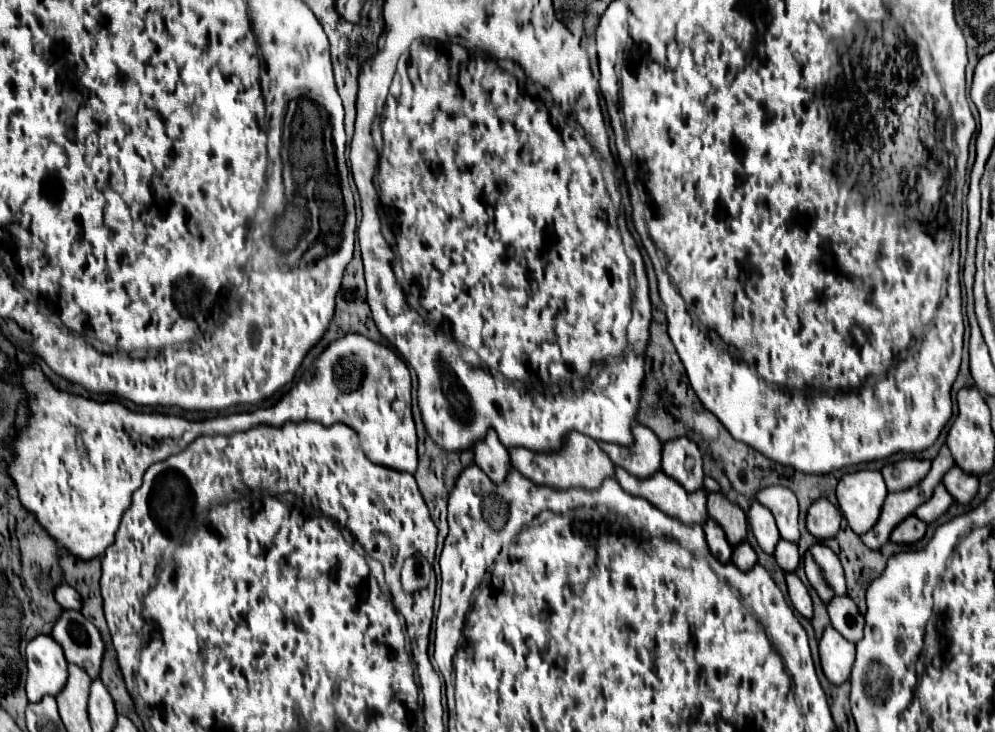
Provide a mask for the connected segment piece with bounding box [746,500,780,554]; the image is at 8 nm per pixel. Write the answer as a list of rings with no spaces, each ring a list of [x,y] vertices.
[[[756,500],[750,504],[750,510],[746,512],[748,524],[752,528],[752,534],[758,542],[758,546],[766,552],[772,554],[772,550],[776,548],[776,542],[780,540],[780,534],[776,530],[776,522],[772,522],[772,516],[768,514],[768,510],[764,510]]]

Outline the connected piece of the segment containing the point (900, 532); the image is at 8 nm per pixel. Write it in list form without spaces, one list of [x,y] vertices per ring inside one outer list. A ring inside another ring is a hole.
[[[908,516],[904,522],[900,522],[900,526],[896,526],[896,530],[892,530],[890,540],[896,544],[914,544],[918,542],[926,532],[926,524],[920,522],[916,516]]]

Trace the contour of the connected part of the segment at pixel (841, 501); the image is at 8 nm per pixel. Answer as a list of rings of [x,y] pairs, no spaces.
[[[860,470],[840,478],[836,488],[838,506],[842,506],[848,526],[858,536],[876,524],[886,494],[888,490],[878,470]]]

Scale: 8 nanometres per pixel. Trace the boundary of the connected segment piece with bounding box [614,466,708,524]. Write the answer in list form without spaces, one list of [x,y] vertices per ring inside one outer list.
[[[616,466],[614,478],[624,492],[646,498],[660,512],[668,516],[676,516],[682,522],[702,524],[708,516],[704,514],[706,492],[700,490],[698,494],[688,494],[678,482],[672,482],[672,478],[664,476],[664,472],[654,472],[648,478],[636,478],[628,474],[624,468]]]

